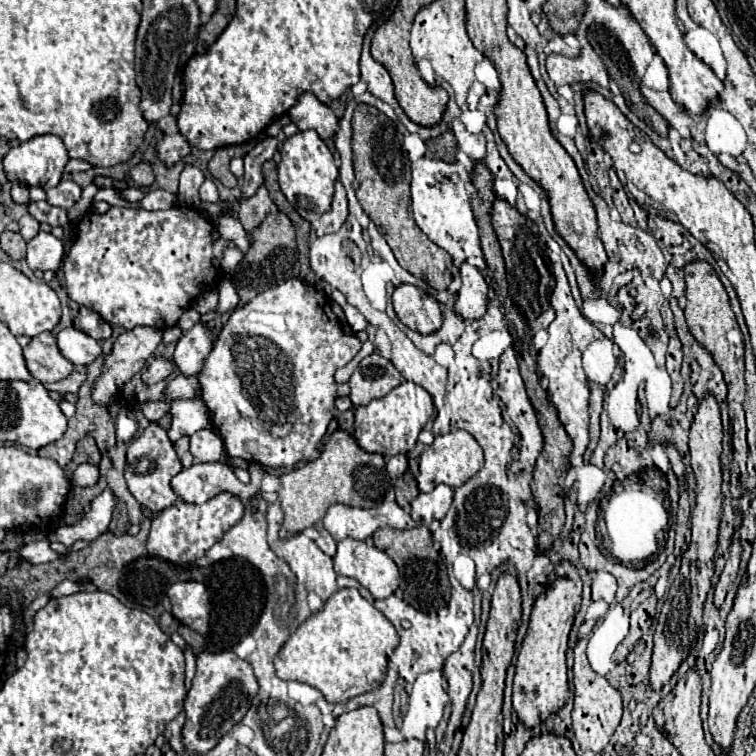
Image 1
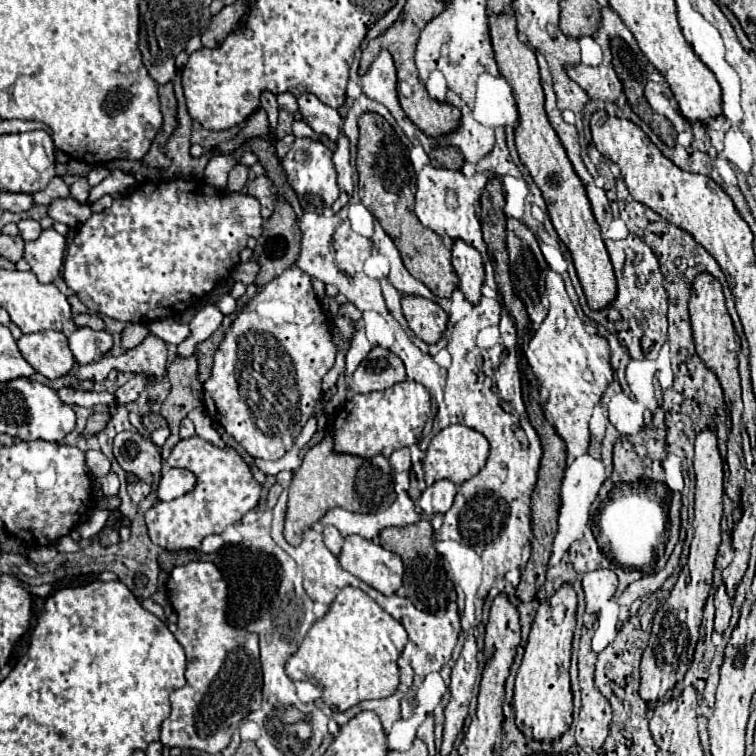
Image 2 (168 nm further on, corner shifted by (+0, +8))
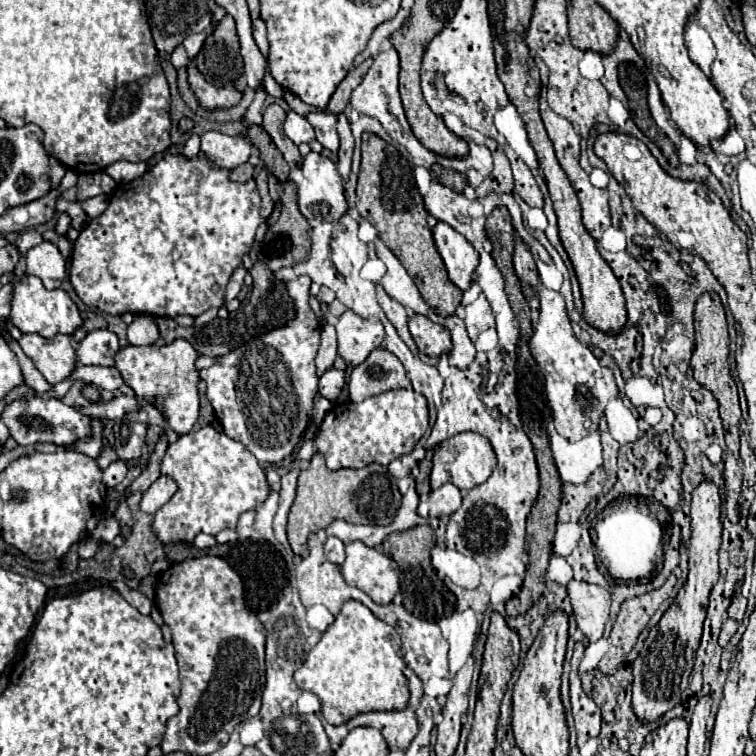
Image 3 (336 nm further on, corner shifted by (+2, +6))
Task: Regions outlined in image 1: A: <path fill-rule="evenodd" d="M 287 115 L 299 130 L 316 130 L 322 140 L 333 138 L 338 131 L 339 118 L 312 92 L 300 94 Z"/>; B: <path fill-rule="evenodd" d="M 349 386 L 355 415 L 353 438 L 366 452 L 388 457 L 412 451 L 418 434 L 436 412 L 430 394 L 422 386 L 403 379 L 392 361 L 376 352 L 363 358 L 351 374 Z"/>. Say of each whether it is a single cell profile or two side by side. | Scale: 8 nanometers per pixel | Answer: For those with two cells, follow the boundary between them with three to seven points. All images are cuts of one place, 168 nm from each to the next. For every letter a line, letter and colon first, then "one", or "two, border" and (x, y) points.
A: one
B: two, border (402, 378), (399, 384), (382, 397), (377, 397), (365, 405), (357, 405), (354, 408)

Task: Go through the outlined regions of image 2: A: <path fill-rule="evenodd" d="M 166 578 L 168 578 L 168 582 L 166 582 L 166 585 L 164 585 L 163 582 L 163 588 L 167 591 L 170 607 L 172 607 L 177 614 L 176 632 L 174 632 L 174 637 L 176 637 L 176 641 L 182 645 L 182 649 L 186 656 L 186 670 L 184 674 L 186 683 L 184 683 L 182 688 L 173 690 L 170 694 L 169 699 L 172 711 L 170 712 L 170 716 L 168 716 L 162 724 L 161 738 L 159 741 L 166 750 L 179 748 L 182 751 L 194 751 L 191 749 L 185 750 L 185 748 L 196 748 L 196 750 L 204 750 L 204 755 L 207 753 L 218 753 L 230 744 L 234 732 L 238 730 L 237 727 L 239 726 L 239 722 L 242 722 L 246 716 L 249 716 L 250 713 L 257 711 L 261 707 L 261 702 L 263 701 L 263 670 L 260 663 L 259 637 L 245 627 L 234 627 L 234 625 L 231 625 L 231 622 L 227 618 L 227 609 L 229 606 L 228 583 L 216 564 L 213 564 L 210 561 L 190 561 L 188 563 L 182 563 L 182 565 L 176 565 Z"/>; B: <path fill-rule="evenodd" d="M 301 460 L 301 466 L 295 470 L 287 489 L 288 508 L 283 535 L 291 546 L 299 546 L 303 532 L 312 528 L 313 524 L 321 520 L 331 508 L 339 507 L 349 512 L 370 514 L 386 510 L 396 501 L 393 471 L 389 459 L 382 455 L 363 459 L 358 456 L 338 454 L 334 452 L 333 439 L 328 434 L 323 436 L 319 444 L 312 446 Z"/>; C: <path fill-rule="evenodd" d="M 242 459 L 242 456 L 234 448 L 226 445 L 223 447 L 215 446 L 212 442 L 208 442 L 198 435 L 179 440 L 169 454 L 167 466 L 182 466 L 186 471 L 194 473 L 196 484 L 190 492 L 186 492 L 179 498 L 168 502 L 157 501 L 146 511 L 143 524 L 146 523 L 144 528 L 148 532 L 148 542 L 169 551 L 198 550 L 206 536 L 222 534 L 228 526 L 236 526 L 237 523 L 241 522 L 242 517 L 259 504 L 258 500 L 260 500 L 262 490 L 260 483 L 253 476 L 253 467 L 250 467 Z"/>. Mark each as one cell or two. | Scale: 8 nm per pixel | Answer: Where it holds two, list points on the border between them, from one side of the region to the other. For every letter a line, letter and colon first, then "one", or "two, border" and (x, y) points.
A: one
B: one
C: one

